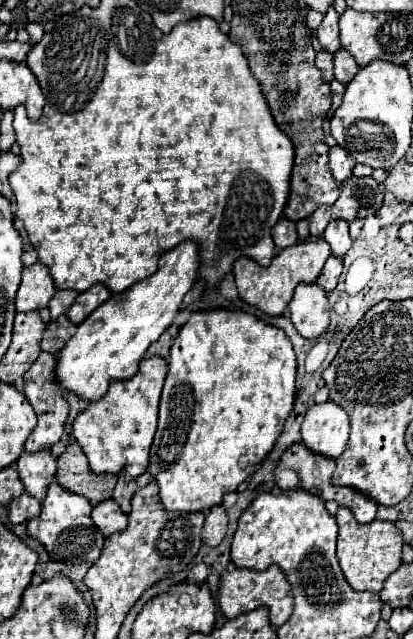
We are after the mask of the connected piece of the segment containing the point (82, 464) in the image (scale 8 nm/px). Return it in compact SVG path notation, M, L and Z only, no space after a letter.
M72 442L72 444L68 444L66 452L58 456L56 480L66 490L86 496L90 500L90 504L96 506L102 500L112 498L112 492L114 492L118 476L116 474L96 476L90 470L86 454L78 446L78 442Z

